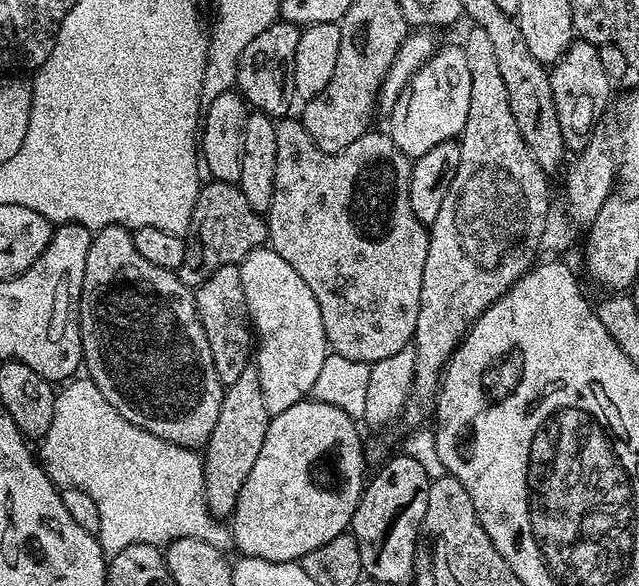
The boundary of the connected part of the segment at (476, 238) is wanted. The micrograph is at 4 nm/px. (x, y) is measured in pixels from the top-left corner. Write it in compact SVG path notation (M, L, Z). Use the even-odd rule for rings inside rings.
M476 26L470 29L463 47L471 78L471 106L467 106L465 130L459 137L461 161L459 170L455 170L451 190L447 190L447 198L443 198L443 207L439 209L435 222L428 225L429 249L427 262L423 264L423 290L419 298L422 318L415 322L411 341L415 354L411 404L417 408L434 407L445 365L453 357L453 351L461 345L465 333L480 318L483 310L504 296L511 285L533 267L539 256L543 222L551 207L549 188L545 185L547 173L537 165L535 158L531 158L531 150L523 142L519 126L515 126L515 114L511 114L511 102L507 102L507 86L495 63L495 50L487 30Z

